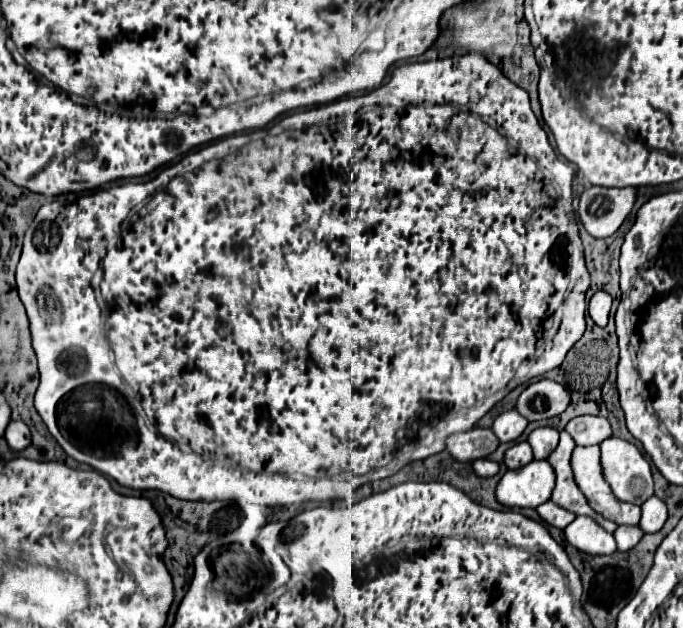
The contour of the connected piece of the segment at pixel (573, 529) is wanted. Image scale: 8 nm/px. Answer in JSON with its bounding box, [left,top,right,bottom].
[563,516,617,556]

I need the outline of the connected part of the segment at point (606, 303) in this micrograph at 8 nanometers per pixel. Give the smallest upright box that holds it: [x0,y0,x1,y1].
[589,292,611,326]

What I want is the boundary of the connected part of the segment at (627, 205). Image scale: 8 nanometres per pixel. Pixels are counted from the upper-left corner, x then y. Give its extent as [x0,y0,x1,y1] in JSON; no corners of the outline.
[579,186,635,238]

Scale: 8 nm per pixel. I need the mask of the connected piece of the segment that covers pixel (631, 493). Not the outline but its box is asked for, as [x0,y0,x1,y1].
[599,436,653,506]

